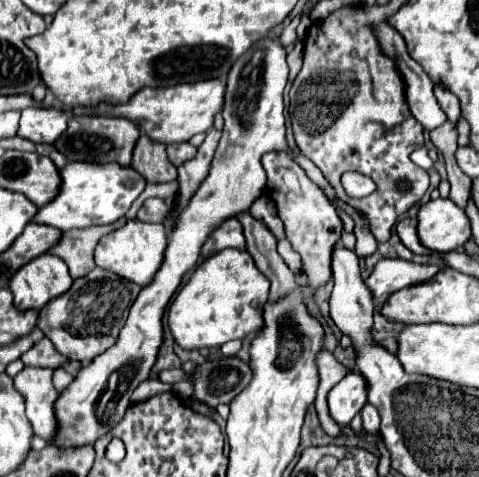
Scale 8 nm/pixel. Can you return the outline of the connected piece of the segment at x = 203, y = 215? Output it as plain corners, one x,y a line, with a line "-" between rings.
271,37
255,41
247,53
243,53
231,67
227,75
227,93
223,109
223,137
219,141
215,159
207,179
201,183
189,205
179,213
175,227
169,237
165,251
165,261
157,271
153,283
143,287
125,327
119,333
117,343
105,353
97,355
89,365
85,365
73,383
63,389
55,401
57,413
57,433
53,445
61,451
93,445
99,437
107,435
125,415
129,407
129,397
135,387
145,381
157,359
157,351
163,343
163,311
169,305
173,293
183,281
183,275
197,265
199,249
209,237
209,233
219,225
221,219
235,217
237,213
251,207
251,203
265,191
265,171
261,167
261,157
267,151
289,151
293,159
305,170
331,199
335,191
325,179
320,169
299,152
291,150
285,141
285,117
283,117
283,89
287,83
289,67
285,61
285,47

